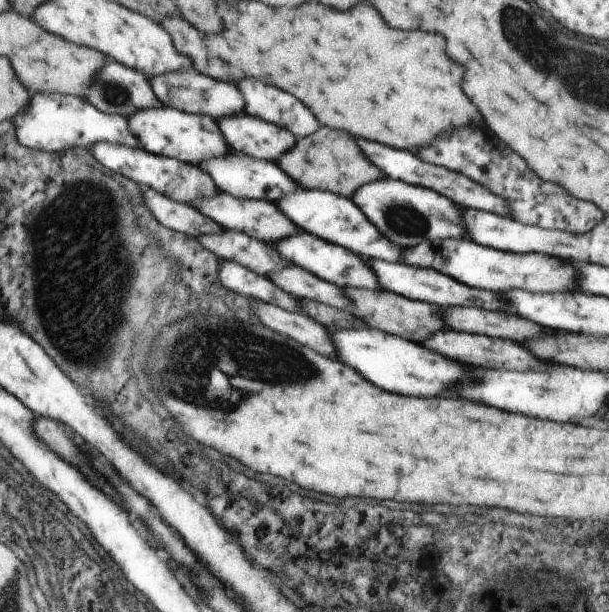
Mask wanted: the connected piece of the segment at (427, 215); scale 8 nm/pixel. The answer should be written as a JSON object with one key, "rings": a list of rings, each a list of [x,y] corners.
{"rings":[[[386,177],[374,183],[367,183],[352,200],[388,239],[402,248],[416,247],[424,241],[436,243],[443,239],[468,238],[468,225],[464,220],[463,209],[454,200],[440,195],[440,192],[432,188]]]}

